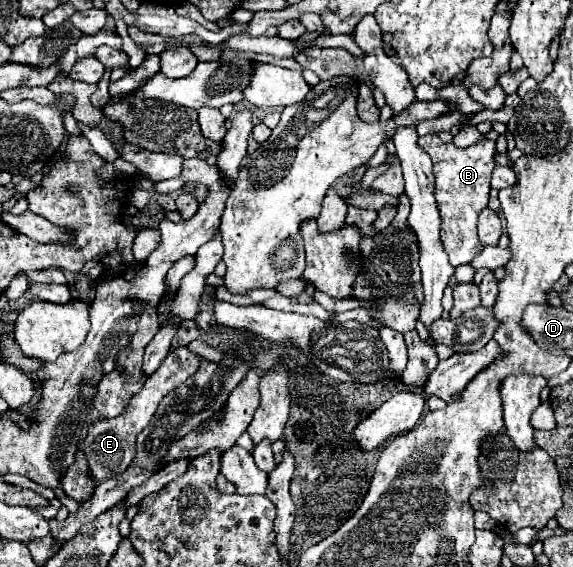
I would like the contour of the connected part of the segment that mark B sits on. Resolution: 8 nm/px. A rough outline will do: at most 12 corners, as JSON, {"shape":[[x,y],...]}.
{"shape":[[419,138],[433,160],[441,240],[453,266],[483,250],[495,142]]}

